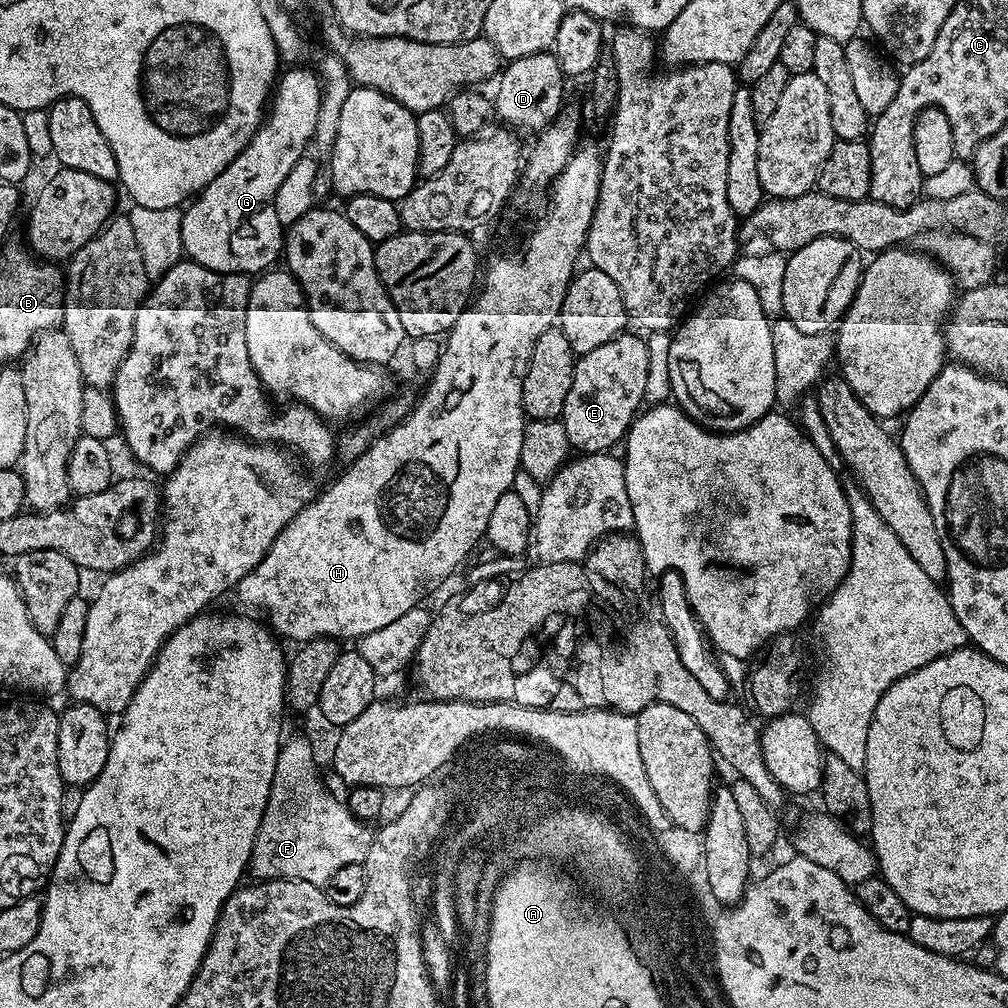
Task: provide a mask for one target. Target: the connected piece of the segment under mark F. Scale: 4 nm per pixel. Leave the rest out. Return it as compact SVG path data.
M292 736L280 745L278 762L274 770L274 782L268 795L268 805L258 826L256 841L252 847L250 872L257 881L301 880L321 886L328 884L330 878L342 866L363 864L374 839L374 832L365 821L356 816L343 799L335 800L328 793L326 785L320 781L320 768L316 765L316 752L304 736Z

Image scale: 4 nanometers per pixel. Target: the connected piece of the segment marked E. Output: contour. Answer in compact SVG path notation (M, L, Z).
M621 334L610 342L602 342L598 350L590 350L590 354L579 357L572 369L572 385L570 394L566 394L566 402L562 413L566 438L577 453L607 453L615 449L616 443L627 437L633 420L636 419L645 403L643 391L646 385L646 374L649 369L649 355L643 339Z

